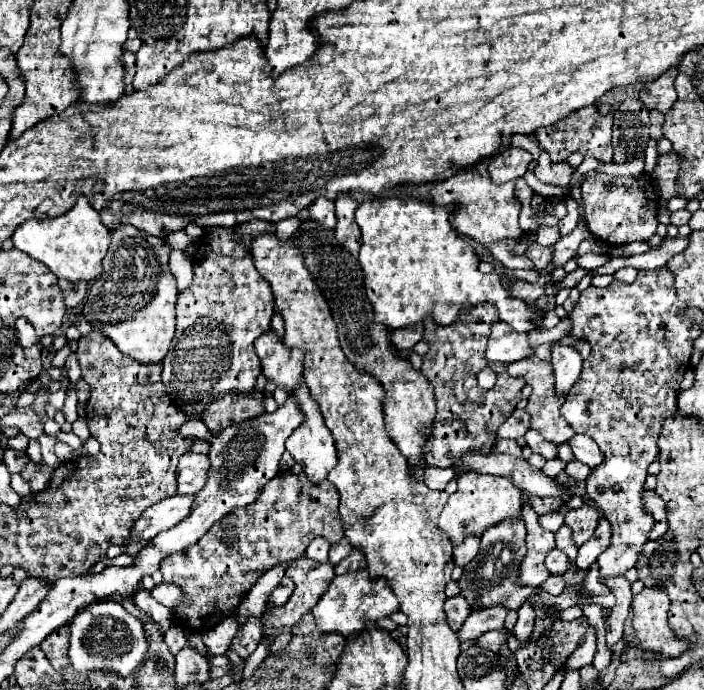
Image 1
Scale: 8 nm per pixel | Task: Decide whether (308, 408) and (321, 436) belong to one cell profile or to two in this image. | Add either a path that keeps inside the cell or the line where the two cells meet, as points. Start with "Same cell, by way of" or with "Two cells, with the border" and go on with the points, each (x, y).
Same cell, by way of (313, 422)

